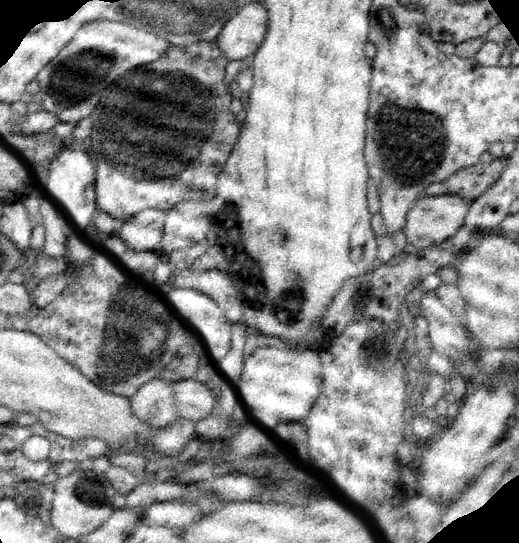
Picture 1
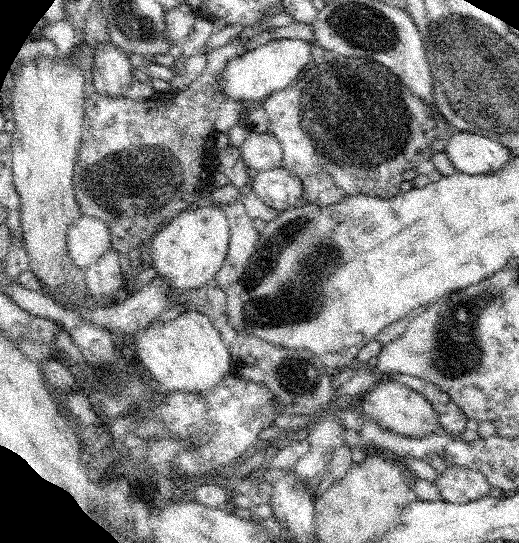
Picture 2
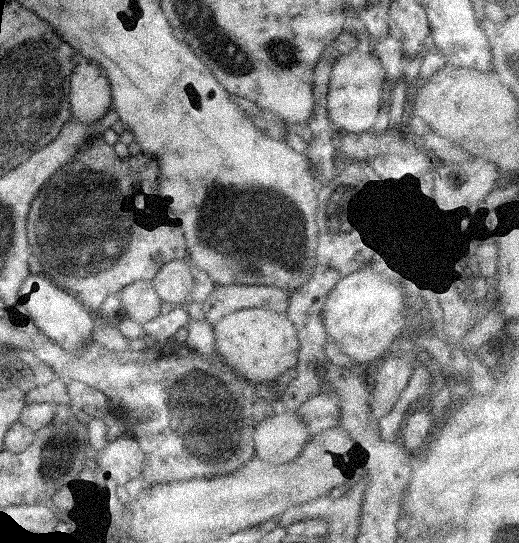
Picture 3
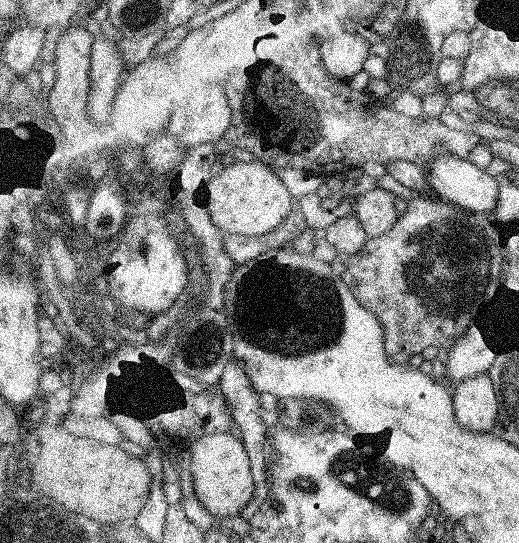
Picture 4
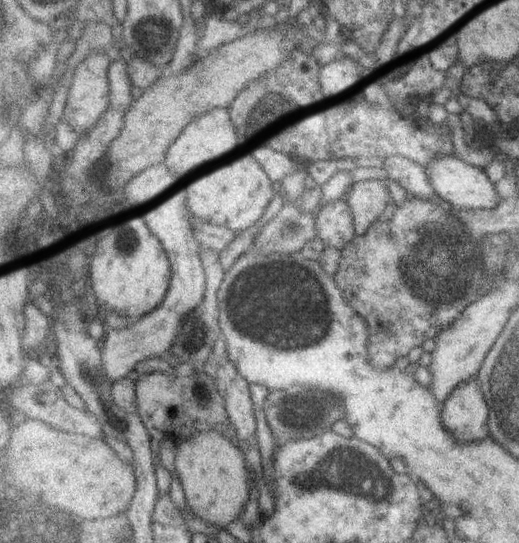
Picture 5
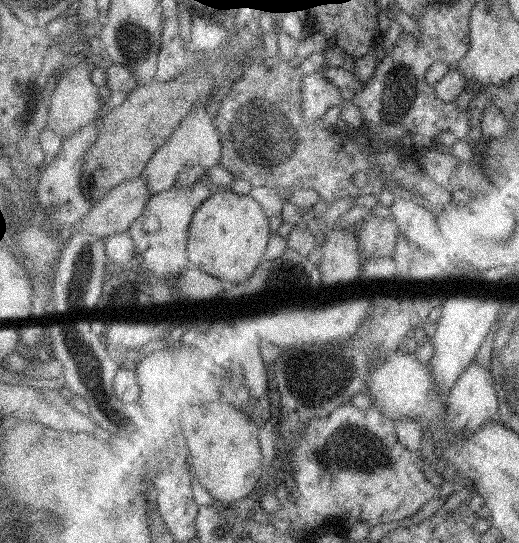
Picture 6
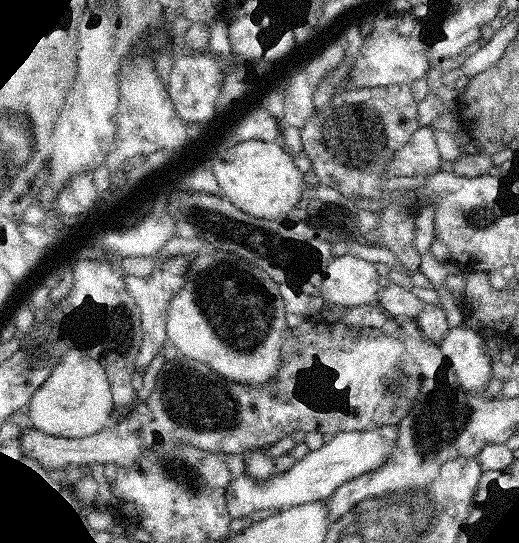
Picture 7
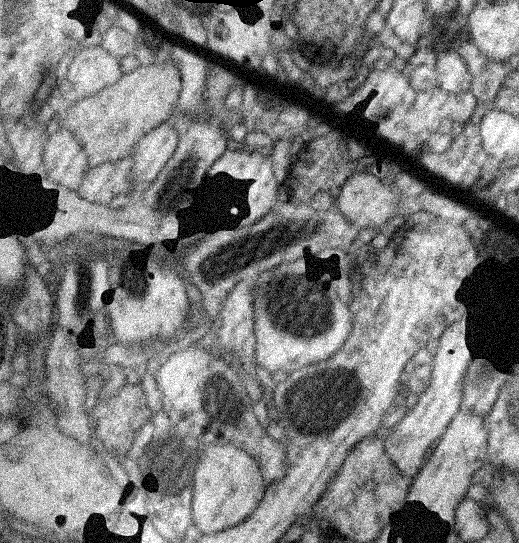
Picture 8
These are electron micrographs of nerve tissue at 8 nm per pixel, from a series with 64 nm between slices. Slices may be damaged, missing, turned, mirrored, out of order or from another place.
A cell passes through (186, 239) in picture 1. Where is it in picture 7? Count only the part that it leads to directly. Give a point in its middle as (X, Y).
(350, 282)

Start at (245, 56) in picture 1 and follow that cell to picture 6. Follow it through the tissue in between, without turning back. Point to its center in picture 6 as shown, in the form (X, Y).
(474, 402)

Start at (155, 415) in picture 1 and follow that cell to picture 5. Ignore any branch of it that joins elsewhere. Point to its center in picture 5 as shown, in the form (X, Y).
(211, 138)

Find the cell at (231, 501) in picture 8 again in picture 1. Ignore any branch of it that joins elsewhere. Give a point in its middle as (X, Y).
(431, 219)

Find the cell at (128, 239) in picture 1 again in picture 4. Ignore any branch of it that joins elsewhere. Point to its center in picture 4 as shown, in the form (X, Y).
(376, 209)

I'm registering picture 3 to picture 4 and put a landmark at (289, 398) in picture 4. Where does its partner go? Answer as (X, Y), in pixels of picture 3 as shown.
(271, 139)

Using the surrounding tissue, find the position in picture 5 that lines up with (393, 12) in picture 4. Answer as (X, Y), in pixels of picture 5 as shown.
(394, 28)

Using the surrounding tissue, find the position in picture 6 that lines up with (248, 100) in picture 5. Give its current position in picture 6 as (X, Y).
(232, 104)

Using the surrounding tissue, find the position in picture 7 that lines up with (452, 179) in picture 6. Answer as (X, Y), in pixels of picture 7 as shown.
(484, 304)

